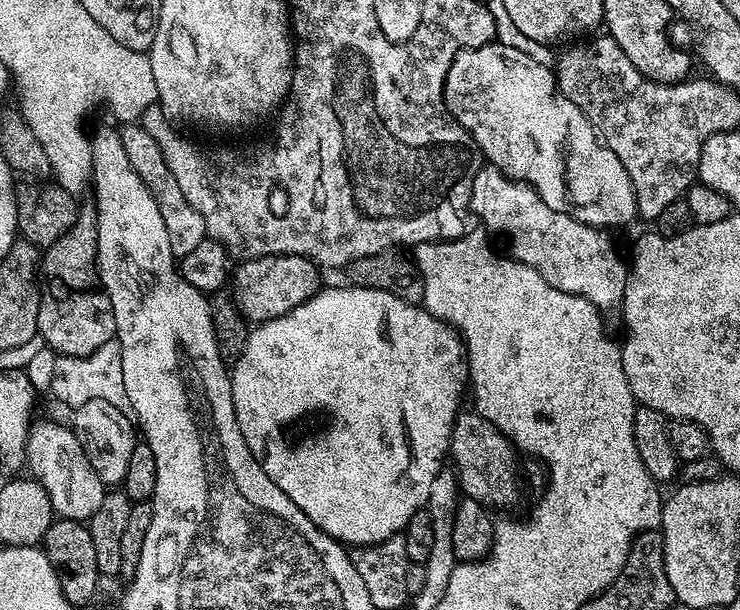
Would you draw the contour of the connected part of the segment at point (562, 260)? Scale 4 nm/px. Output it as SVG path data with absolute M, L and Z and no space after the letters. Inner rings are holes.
M487 162L481 163L472 183L470 211L479 223L480 220L484 223L483 231L491 237L495 247L503 255L509 256L511 260L521 260L523 264L542 274L542 278L546 278L553 290L574 294L581 300L589 300L593 308L601 310L619 309L623 305L630 268L625 257L624 260L620 257L620 252L616 249L615 242L608 237L611 235L607 231L586 226L558 210L550 210L550 206L542 202L542 198L531 186L504 175L496 165Z

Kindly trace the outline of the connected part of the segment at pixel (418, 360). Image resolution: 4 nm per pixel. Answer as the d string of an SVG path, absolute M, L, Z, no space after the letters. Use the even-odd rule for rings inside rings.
M345 286L343 288L321 287L320 291L308 299L305 304L298 306L294 310L290 310L290 314L282 314L282 318L274 318L267 320L264 324L255 325L249 331L248 340L245 342L244 349L235 364L231 365L230 375L232 377L232 397L234 398L234 414L238 418L238 426L242 430L242 438L246 438L246 446L250 446L250 450L254 454L256 461L262 466L262 470L266 470L266 474L270 478L270 482L274 482L274 486L278 486L278 490L282 490L282 494L286 494L286 498L290 498L290 502L294 502L294 506L298 506L298 510L302 510L302 514L306 514L306 518L310 518L310 522L314 522L314 526L318 526L330 538L339 540L345 546L353 546L357 544L361 550L367 549L373 544L382 544L385 540L389 540L392 536L403 533L404 528L410 522L410 518L415 512L421 511L428 503L428 495L430 494L430 486L434 486L434 478L445 467L446 457L448 456L448 443L450 442L450 434L452 427L456 421L456 413L461 411L462 404L460 399L466 396L466 381L468 378L468 365L466 363L466 353L464 350L463 339L458 335L455 328L449 328L443 320L436 319L423 307L408 304L400 297L396 297L393 293L386 289L360 288L353 286Z

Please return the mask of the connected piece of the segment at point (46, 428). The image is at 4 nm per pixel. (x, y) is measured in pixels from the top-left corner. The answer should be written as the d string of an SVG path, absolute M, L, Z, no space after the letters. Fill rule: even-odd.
M35 423L28 435L26 461L33 479L39 481L50 496L52 511L59 519L86 522L105 501L107 485L98 478L97 471L90 464L82 444L69 425Z

